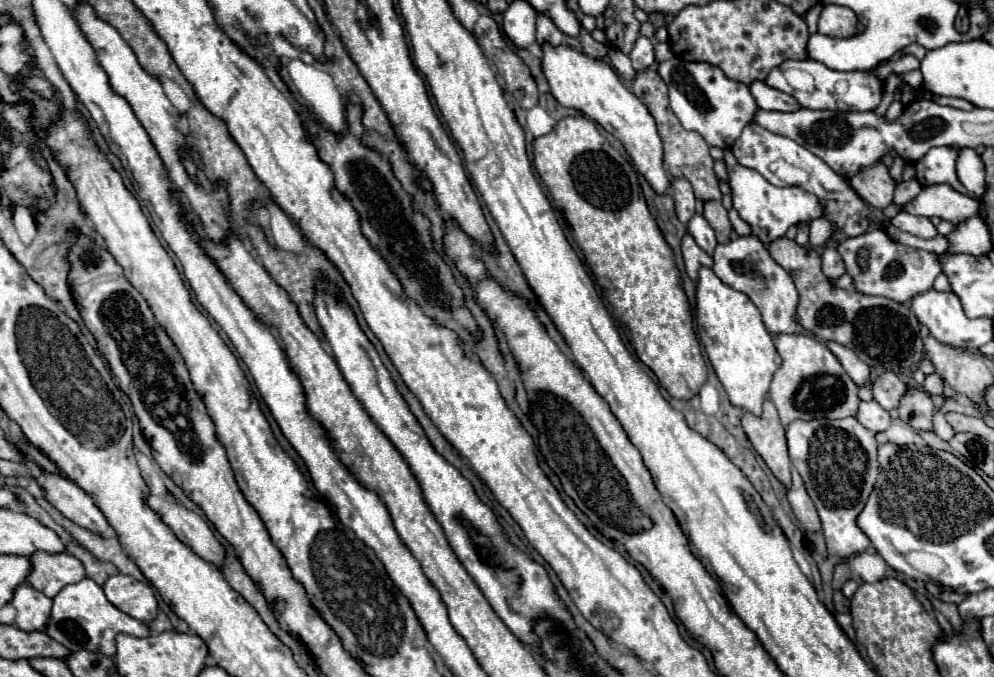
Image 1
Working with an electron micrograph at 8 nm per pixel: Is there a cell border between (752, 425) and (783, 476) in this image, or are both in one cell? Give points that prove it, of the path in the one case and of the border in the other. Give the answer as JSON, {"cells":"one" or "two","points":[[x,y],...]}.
{"cells":"one","points":[[777,443]]}

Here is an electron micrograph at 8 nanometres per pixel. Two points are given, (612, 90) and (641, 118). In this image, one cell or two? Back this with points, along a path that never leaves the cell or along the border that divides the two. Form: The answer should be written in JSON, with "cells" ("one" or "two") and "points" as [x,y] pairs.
{"cells":"one","points":[[622,107]]}

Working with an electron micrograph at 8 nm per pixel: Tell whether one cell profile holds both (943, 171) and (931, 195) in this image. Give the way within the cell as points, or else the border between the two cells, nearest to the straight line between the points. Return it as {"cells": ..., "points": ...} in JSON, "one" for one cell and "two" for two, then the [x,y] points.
{"cells":"two","points":[[923,185],[948,184],[948,186],[952,186],[952,188],[956,190],[956,192],[960,192],[960,194],[965,194],[966,196],[972,197]]}

